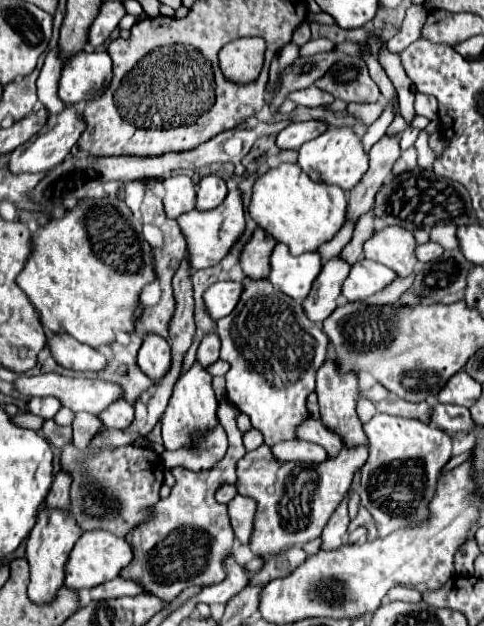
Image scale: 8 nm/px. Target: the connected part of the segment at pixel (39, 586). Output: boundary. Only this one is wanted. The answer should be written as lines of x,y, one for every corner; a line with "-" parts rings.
42,509
34,529
30,531
28,545
26,545
26,559
30,565
30,585
28,585
28,597
36,605
46,605
52,603
54,597
58,595
60,587
64,587
64,577
66,577
66,561
68,555
78,541
82,531
78,531
76,521
68,511
58,511
58,509

